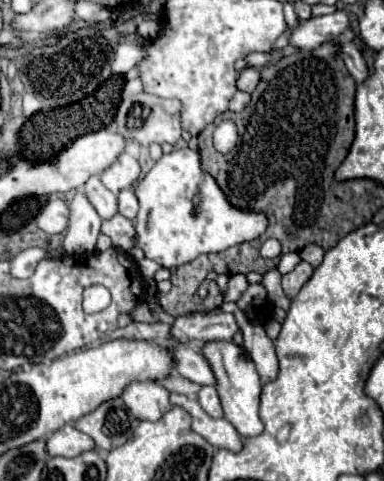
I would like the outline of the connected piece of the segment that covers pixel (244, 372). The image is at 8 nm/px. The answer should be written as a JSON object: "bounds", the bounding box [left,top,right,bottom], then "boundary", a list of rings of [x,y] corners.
{"bounds":[205,341,263,437],"boundary":[[[215,341],[207,343],[205,359],[209,361],[215,377],[217,377],[217,393],[225,411],[225,419],[237,429],[241,437],[255,437],[263,433],[263,421],[259,417],[259,395],[261,395],[261,381],[255,371],[251,359],[241,357],[241,349],[233,341]]]}

